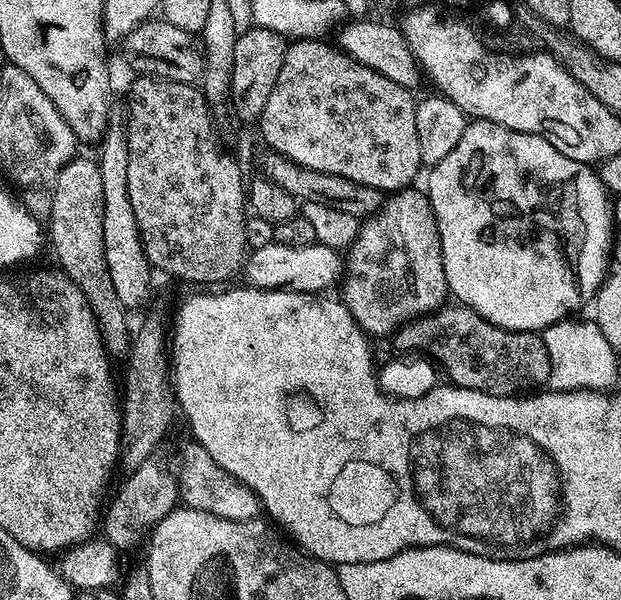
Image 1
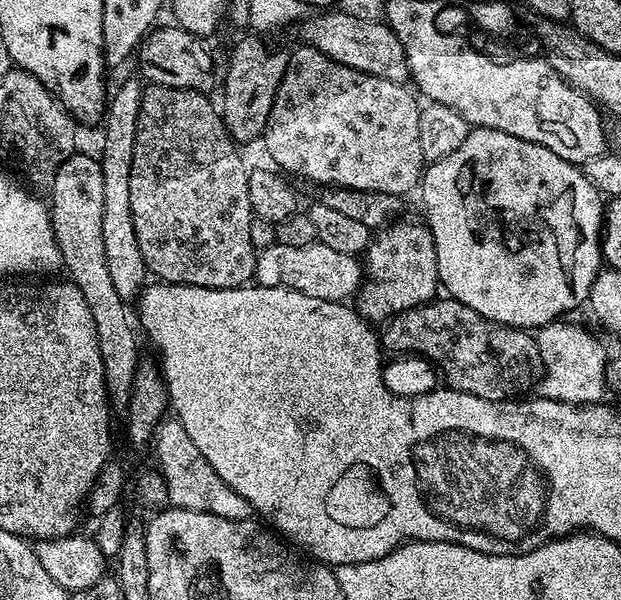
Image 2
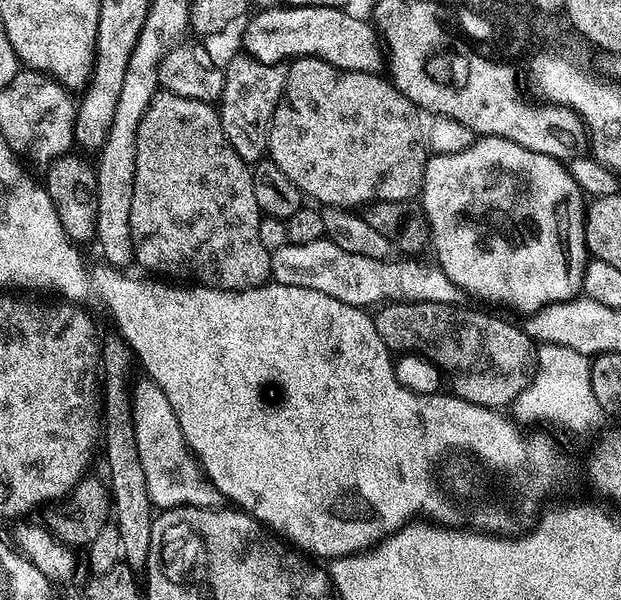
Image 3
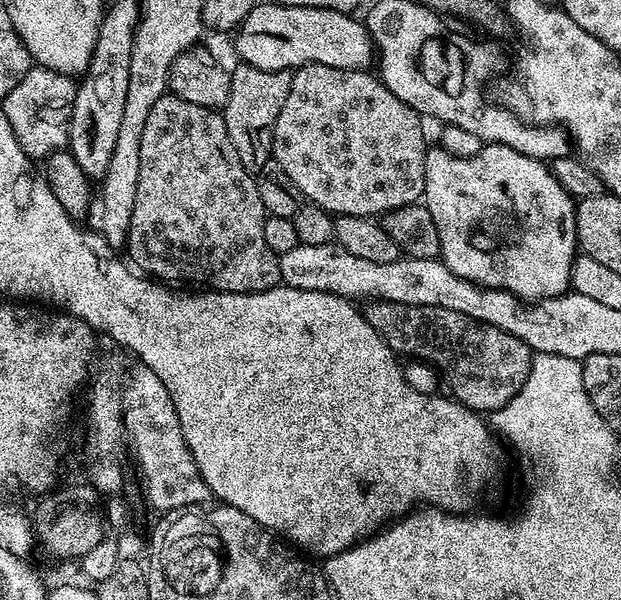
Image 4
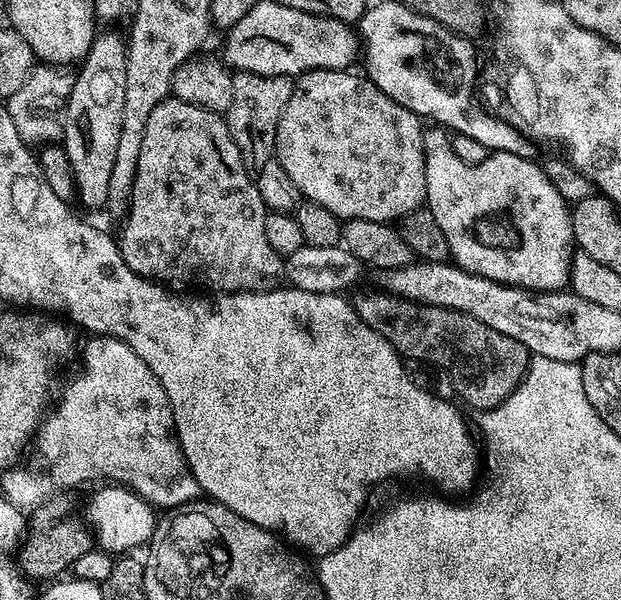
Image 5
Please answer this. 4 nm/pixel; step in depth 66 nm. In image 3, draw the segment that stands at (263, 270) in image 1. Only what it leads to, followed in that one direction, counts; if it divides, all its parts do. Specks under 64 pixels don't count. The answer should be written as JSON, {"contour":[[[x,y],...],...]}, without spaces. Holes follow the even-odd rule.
{"contour":[[[326,238],[306,242],[305,244],[282,245],[272,254],[271,279],[286,286],[302,286],[306,290],[318,290],[318,294],[330,294],[330,298],[337,298],[347,305],[368,308],[370,304],[379,305],[383,302],[412,303],[414,301],[442,302],[443,304],[459,303],[462,298],[460,285],[450,282],[439,264],[429,262],[423,264],[420,258],[400,258],[404,260],[392,261],[392,258],[375,260],[362,254],[350,254],[350,250],[342,250],[342,246],[334,246]]]}

